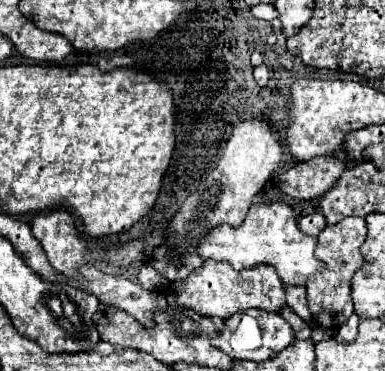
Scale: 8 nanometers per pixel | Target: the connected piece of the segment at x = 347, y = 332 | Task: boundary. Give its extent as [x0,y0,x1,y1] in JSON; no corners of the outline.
[335,314,359,344]

